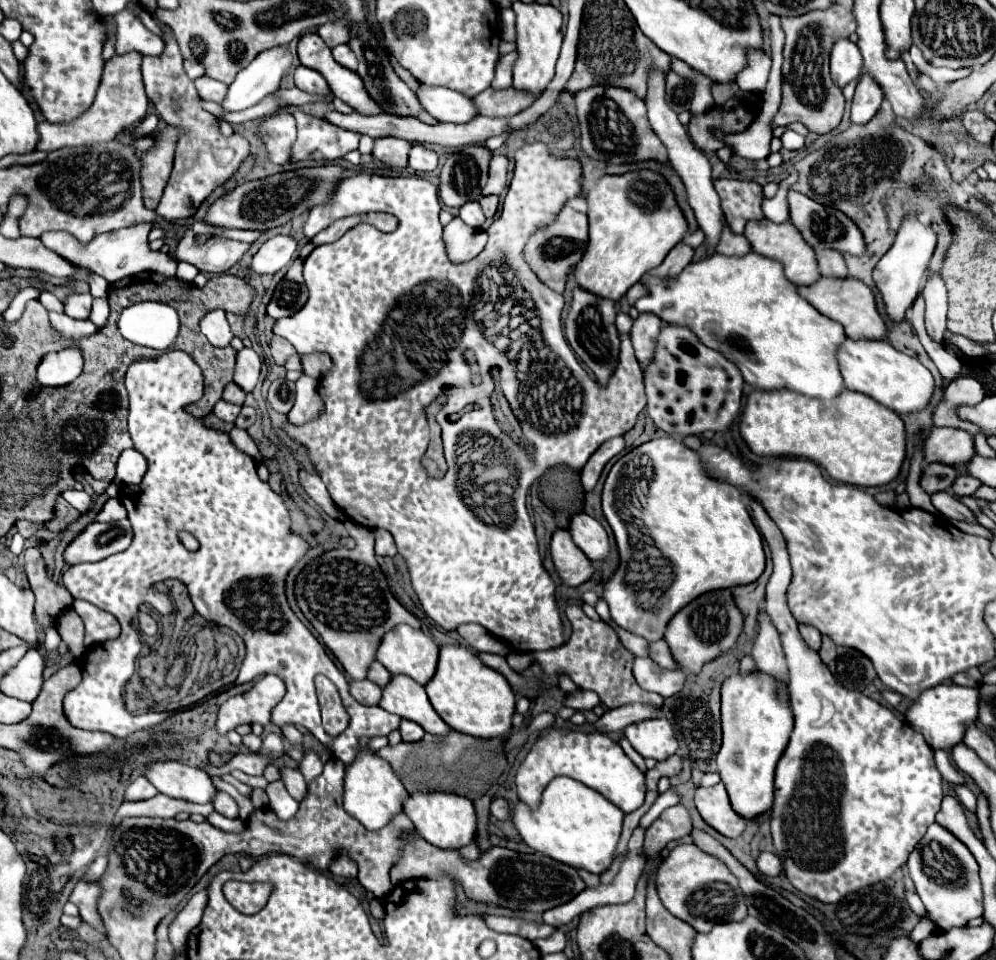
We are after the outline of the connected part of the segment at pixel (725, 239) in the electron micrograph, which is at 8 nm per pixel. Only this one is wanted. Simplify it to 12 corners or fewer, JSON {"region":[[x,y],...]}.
{"region":[[725,225],[717,253],[743,257],[751,243],[743,235],[733,235]]}

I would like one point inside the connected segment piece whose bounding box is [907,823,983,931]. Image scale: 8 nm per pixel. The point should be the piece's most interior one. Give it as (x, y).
(952, 904)

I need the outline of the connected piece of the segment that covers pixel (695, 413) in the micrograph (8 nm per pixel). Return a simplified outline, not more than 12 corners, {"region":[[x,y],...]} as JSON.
{"region":[[663,325],[647,413],[669,435],[729,431],[745,379]]}

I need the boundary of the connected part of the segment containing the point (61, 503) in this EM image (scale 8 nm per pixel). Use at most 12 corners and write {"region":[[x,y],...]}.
{"region":[[63,497],[57,499],[57,519],[53,527],[75,521],[79,511],[71,507]]}

